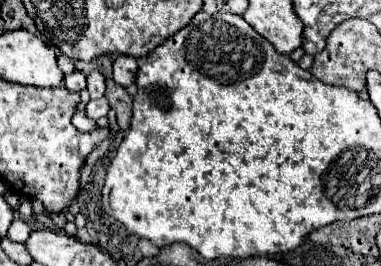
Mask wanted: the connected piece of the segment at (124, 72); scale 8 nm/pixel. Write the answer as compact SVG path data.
M128 55L116 57L116 61L114 61L114 81L118 85L122 85L122 87L132 85L136 71L138 71L138 63L136 63L134 57L128 57Z

